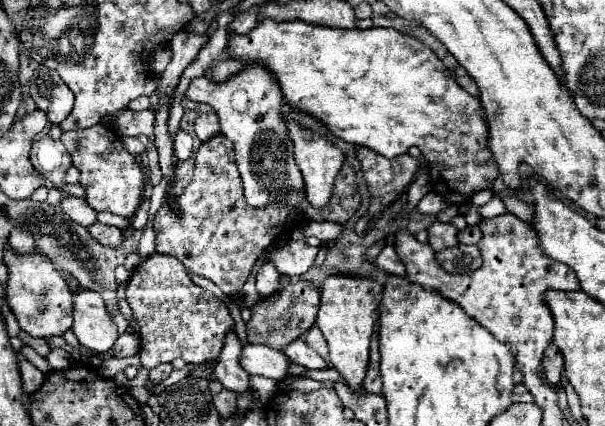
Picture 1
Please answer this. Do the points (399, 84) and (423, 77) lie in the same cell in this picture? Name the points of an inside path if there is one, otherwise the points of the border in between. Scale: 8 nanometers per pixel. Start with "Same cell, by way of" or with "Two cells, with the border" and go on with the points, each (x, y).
Same cell, by way of (411, 77)

